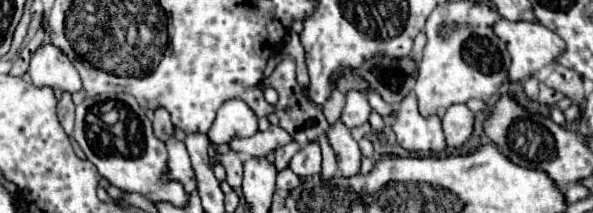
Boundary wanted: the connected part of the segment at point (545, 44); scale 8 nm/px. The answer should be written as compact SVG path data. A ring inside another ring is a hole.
M499 19L493 27L495 35L507 43L507 51L511 55L511 67L509 67L509 79L511 81L523 81L529 75L535 75L543 65L555 61L559 57L559 53L563 53L565 45L563 39L553 33L551 29L547 29L541 23L535 21L507 21L507 19Z

